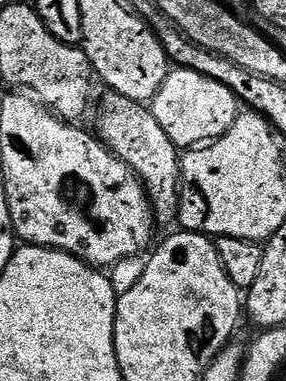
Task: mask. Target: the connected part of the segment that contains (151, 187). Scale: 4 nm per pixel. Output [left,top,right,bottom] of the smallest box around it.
[96,99,182,222]

